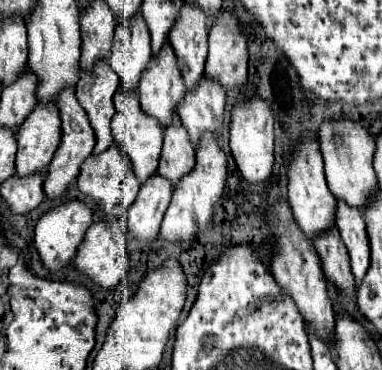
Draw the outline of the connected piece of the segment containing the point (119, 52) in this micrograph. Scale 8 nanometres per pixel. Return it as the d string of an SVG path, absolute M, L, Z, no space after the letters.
M144 18L130 22L132 26L116 26L114 50L110 56L112 70L120 76L124 92L136 92L140 78L152 58L150 32Z

